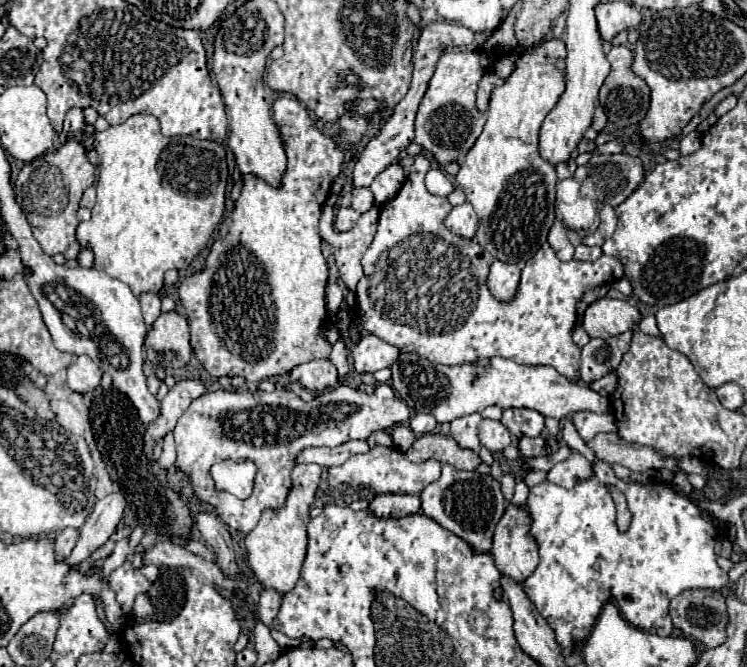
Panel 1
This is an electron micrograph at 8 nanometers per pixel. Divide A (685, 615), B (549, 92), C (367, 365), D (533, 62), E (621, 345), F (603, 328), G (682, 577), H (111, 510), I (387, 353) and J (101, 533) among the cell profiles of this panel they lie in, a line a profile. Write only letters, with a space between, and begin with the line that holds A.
A
B D
C I
E
F
G
H J

